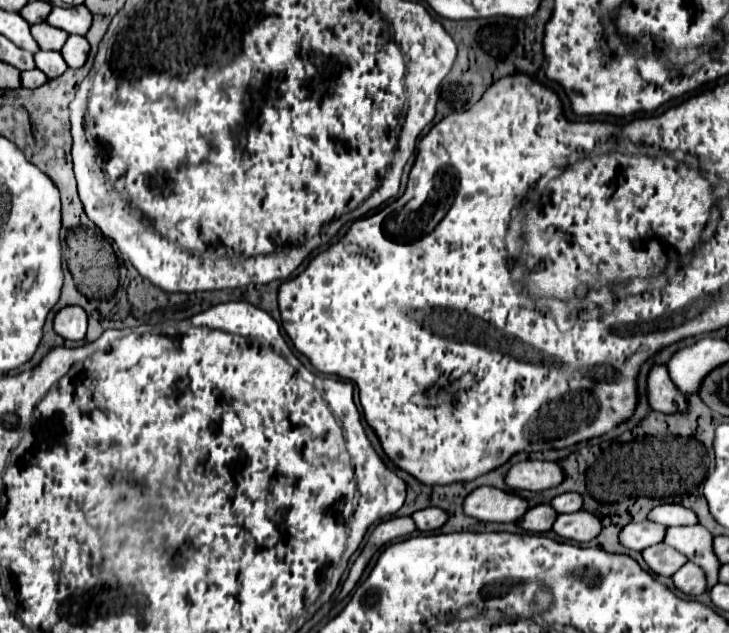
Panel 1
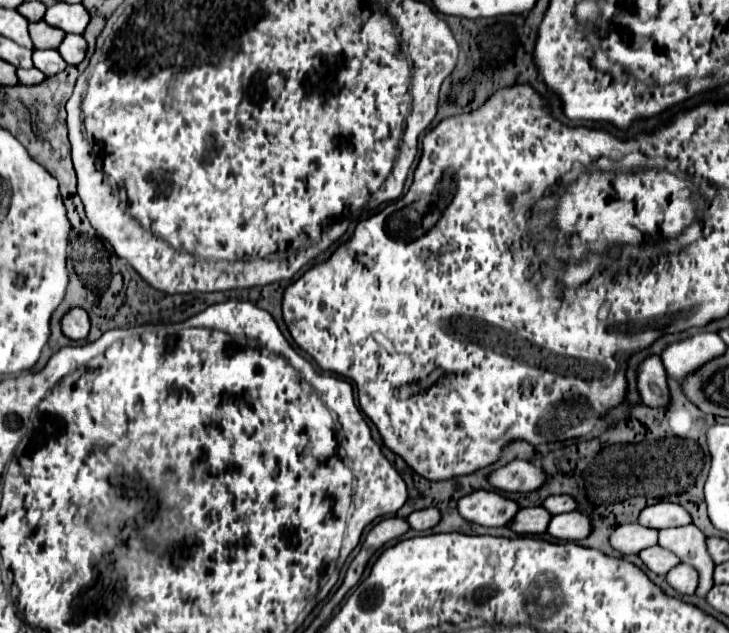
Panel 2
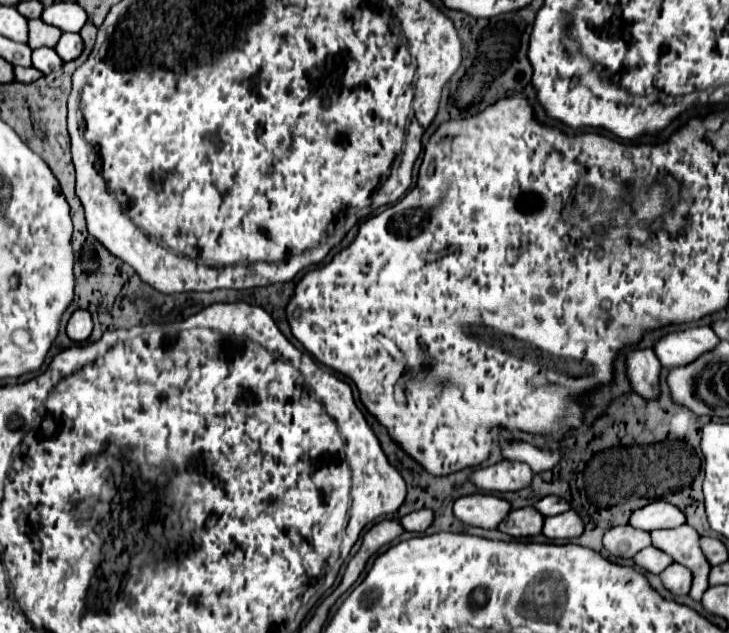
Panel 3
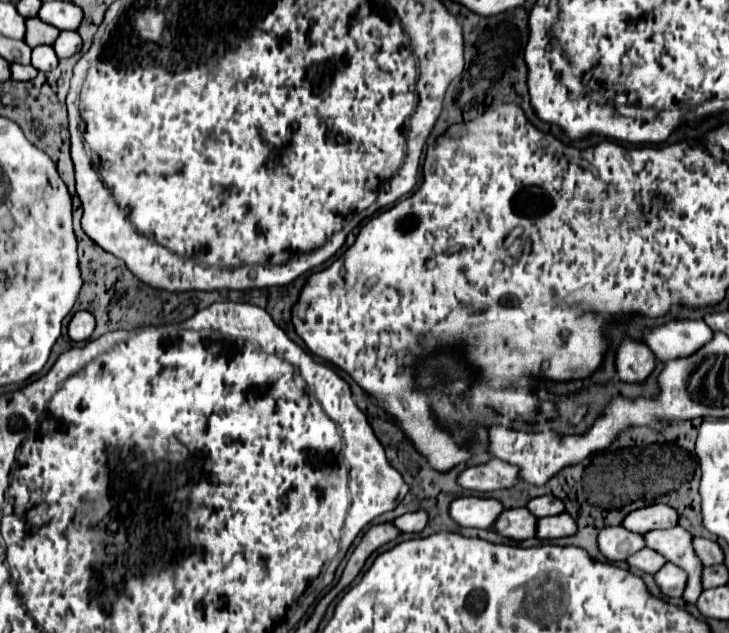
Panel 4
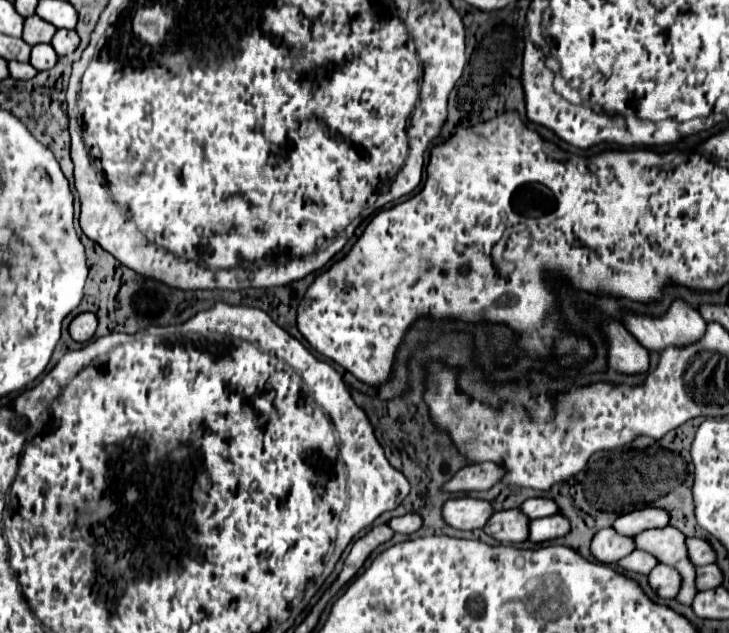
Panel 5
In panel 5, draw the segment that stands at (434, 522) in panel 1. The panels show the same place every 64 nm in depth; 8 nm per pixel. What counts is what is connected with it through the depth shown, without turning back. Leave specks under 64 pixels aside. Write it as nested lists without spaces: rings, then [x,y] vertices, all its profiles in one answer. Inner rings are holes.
[[[406,514],[406,516],[400,516],[400,518],[392,518],[388,522],[388,526],[394,532],[400,532],[400,534],[412,534],[422,526],[422,518],[418,514]]]

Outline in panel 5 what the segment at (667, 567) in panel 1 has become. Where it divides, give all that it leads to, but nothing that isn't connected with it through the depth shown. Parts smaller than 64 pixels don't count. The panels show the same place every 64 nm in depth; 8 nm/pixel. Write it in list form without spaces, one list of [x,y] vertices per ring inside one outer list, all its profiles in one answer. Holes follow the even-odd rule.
[[[634,550],[626,558],[618,560],[620,568],[624,568],[628,572],[638,572],[638,574],[648,574],[656,564],[658,564],[658,560],[652,554],[642,552],[642,550]]]

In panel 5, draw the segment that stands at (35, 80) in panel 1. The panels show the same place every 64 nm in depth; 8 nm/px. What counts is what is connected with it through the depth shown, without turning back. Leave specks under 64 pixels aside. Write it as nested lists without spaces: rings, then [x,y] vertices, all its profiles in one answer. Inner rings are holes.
[[[16,60],[8,62],[8,70],[10,70],[10,76],[16,80],[30,80],[36,76],[36,68],[32,64],[16,62]]]

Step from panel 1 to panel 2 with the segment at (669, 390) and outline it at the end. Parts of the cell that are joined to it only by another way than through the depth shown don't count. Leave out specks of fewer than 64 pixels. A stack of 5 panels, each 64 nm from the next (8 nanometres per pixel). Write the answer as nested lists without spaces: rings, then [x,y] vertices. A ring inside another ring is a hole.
[[[652,354],[638,364],[636,384],[638,384],[638,392],[640,392],[640,398],[644,404],[658,408],[668,402],[666,370],[660,362],[660,356]]]

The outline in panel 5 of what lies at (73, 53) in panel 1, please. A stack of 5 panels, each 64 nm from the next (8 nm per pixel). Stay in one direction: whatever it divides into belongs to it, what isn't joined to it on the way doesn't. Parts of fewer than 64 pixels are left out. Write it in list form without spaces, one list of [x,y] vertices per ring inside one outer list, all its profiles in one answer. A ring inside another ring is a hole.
[[[58,30],[52,38],[52,48],[56,50],[58,56],[66,56],[72,54],[80,44],[80,38],[74,30]]]

